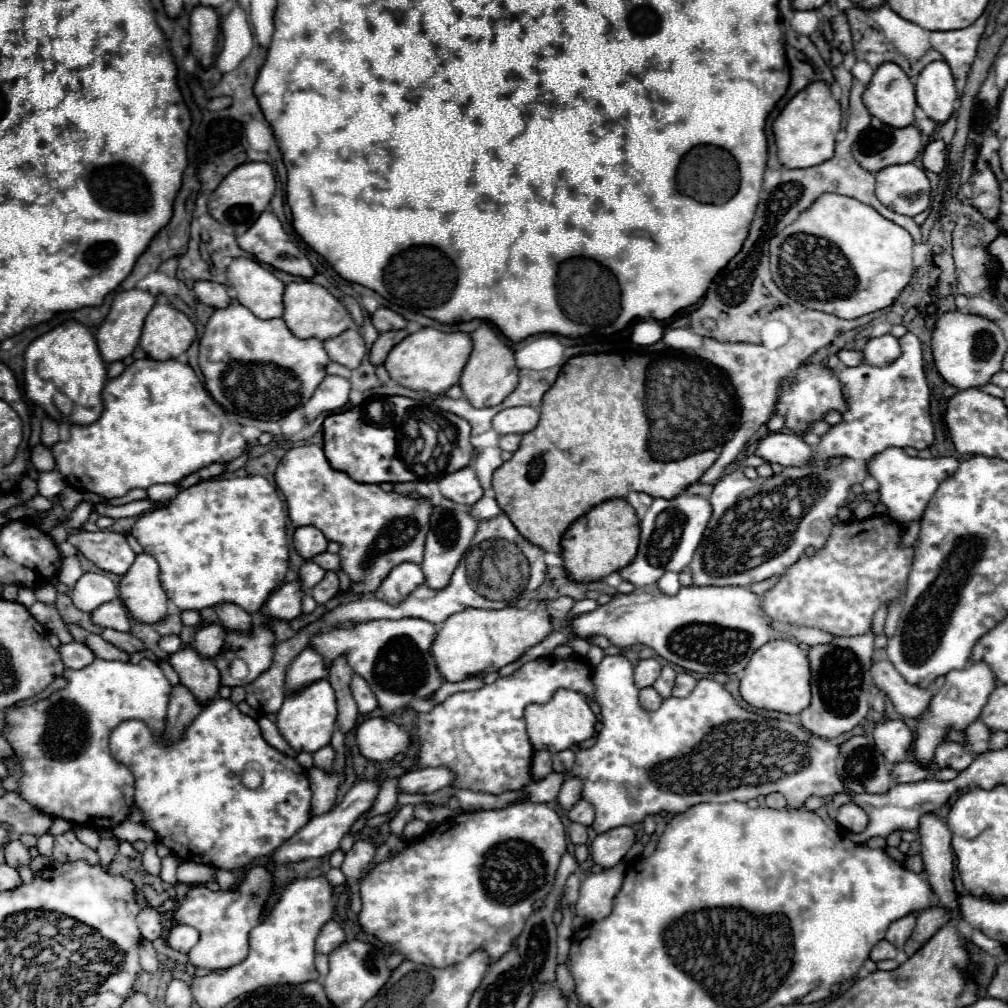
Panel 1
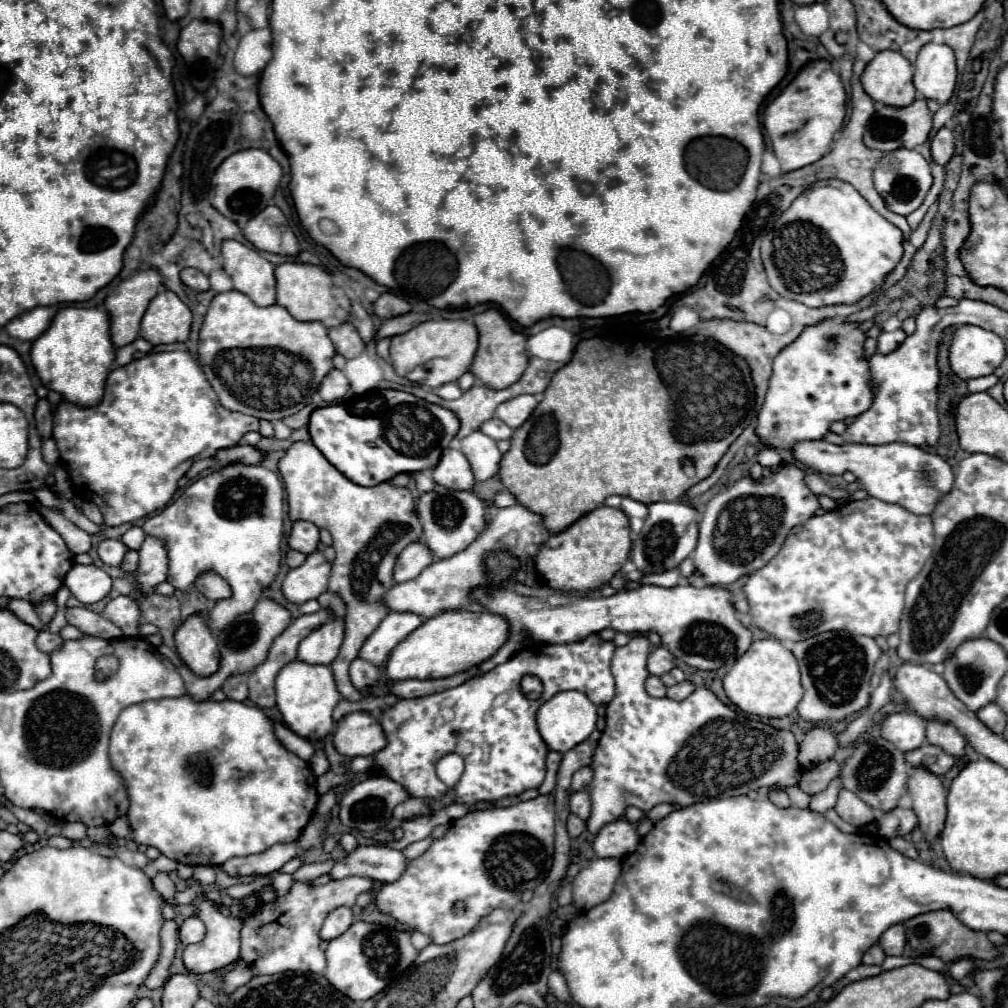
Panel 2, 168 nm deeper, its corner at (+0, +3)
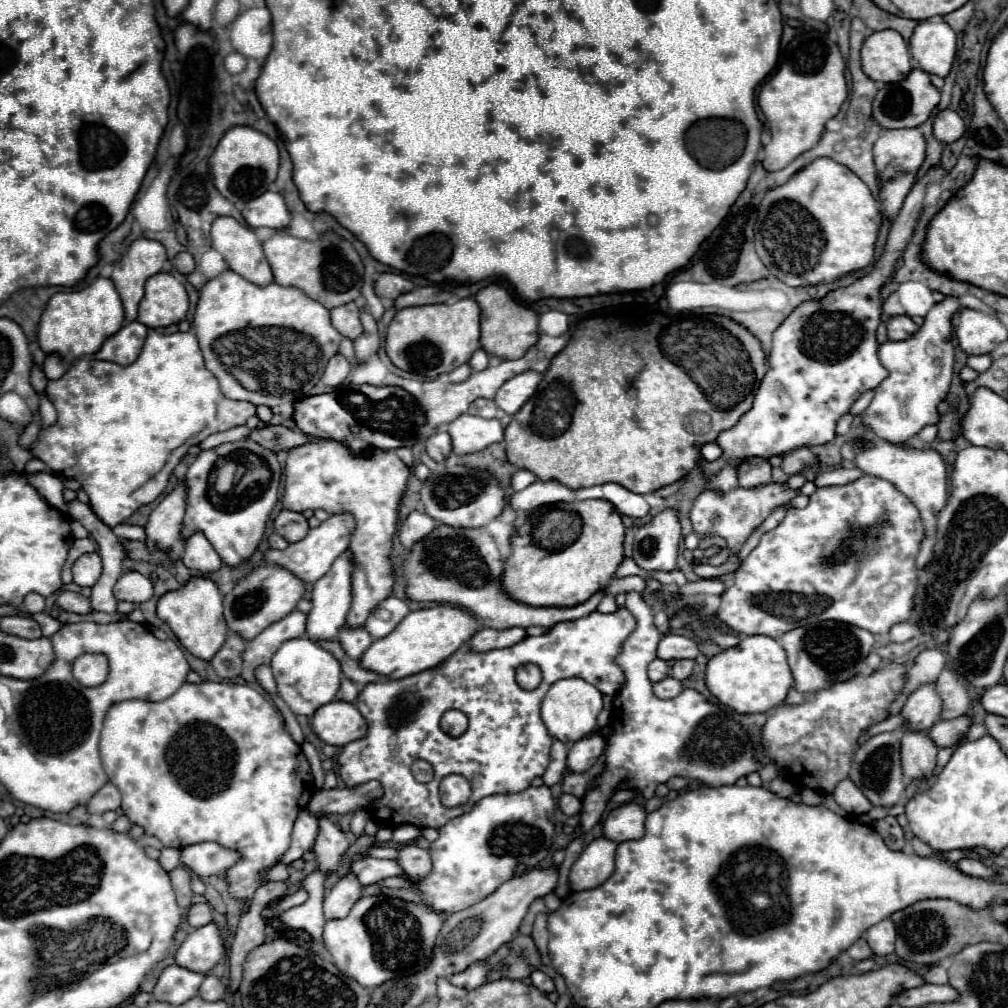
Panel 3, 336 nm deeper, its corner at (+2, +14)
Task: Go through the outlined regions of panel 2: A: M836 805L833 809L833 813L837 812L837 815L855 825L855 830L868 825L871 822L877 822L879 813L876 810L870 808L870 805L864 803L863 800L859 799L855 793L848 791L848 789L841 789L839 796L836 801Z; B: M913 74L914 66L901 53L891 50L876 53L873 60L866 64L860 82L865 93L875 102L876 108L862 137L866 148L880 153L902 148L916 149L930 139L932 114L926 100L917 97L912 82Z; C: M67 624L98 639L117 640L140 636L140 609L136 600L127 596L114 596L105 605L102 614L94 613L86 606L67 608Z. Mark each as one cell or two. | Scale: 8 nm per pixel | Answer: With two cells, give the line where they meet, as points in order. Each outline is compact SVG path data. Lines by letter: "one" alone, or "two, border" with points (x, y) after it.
A: one
B: two, border (917, 97), (907, 106), (903, 107), (875, 103)
C: two, border (102, 614), (120, 630), (124, 637)

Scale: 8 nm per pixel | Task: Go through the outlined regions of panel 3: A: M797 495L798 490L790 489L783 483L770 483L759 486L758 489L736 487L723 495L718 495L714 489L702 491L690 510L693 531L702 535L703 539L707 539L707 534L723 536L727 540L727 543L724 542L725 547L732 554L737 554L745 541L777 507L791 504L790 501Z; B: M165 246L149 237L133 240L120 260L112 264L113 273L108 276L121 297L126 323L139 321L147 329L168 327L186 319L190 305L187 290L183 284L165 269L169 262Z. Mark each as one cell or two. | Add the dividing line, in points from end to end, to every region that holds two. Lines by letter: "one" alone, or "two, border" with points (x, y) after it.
A: one
B: two, border (165, 269), (154, 273), (144, 282), (142, 298), (138, 302), (136, 320)

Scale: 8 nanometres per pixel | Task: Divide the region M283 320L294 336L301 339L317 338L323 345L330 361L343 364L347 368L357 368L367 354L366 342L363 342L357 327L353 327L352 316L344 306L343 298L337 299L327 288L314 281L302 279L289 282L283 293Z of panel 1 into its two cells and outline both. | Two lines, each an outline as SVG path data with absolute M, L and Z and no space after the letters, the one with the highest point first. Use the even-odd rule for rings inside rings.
M301 278L300 282L294 281L285 285L282 317L291 333L301 339L317 338L325 341L354 326L352 316L344 306L343 298L337 299L327 288L315 284L311 279Z
M357 327L341 332L339 336L323 341L323 345L330 361L343 364L347 368L357 368L367 354L366 342L363 342Z

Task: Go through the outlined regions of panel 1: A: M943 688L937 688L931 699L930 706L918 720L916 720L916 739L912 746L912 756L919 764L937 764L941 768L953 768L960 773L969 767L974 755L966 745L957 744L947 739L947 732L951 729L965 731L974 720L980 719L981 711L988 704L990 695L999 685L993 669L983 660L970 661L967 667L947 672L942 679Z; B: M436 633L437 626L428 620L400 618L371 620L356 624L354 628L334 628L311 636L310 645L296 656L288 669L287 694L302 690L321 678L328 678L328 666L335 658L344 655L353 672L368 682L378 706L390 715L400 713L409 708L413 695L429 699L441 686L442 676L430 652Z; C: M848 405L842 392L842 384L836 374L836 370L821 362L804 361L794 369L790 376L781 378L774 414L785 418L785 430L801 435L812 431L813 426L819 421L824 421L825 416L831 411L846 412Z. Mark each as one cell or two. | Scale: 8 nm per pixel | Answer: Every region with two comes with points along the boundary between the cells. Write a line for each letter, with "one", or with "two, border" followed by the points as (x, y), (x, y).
A: two, border (946, 739), (944, 738), (934, 749), (932, 755), (933, 762)
B: two, border (309, 645), (322, 657), (327, 667)
C: one

